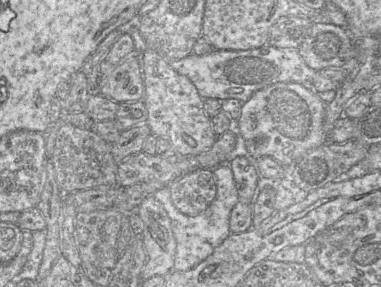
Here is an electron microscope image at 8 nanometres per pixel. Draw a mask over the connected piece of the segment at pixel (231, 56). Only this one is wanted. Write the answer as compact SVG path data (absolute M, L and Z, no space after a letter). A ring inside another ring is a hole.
M269 44L248 50L213 49L205 55L190 55L170 60L169 65L178 73L188 77L203 99L230 98L246 102L256 91L279 82L295 82L312 89L315 70L310 68L298 49L279 49Z

